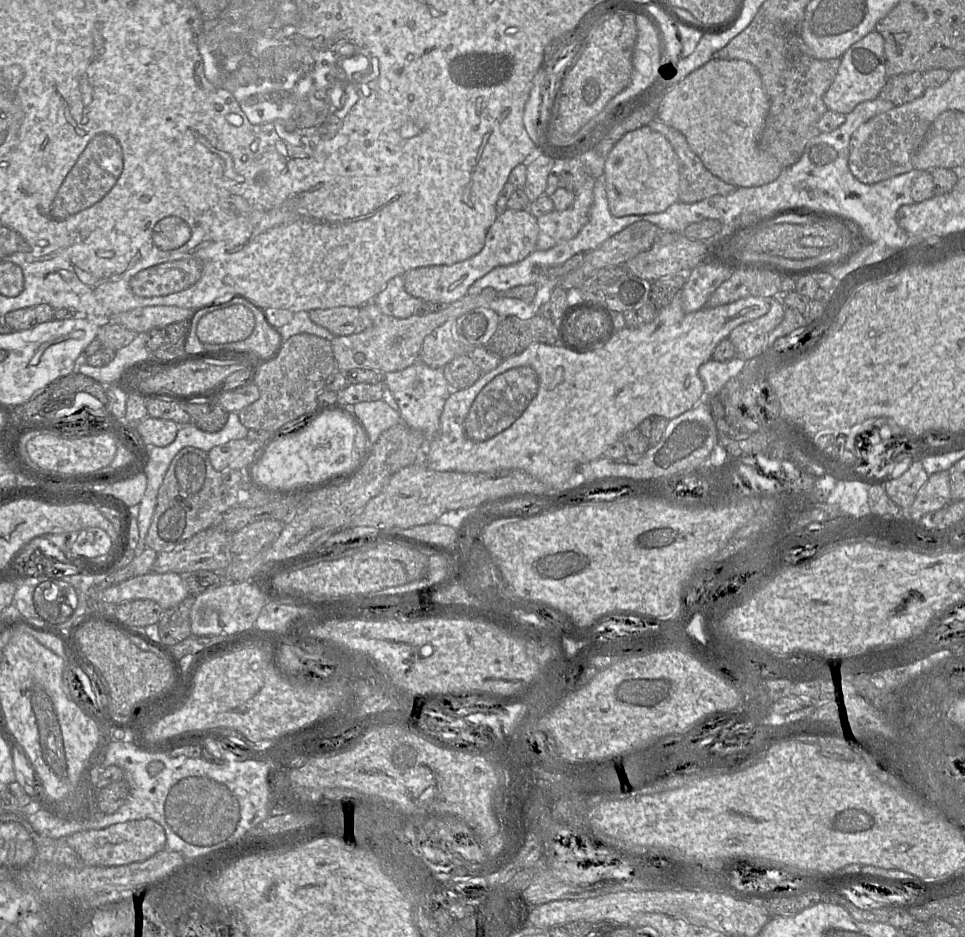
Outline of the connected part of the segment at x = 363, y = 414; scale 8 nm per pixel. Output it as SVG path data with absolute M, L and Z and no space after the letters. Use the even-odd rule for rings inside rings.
M382 400L361 402L348 408L353 418L364 426L371 445L376 443L384 431L402 423L400 411Z

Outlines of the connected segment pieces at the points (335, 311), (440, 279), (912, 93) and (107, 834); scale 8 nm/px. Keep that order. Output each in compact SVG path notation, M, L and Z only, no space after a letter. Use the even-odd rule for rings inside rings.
M360 307L314 309L308 315L315 324L327 329L334 336L360 333L370 326L370 319Z
M506 209L489 228L480 252L452 265L424 266L409 270L403 275L405 290L423 301L450 305L465 297L470 286L494 268L517 263L534 252L538 232L537 218L529 210Z
M915 71L888 77L878 97L899 106L920 97L925 90L922 73Z
M149 818L117 823L103 829L76 832L65 840L87 866L118 866L143 861L166 848L164 828Z

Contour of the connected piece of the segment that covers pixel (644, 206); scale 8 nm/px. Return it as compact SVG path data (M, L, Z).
M648 125L626 133L611 149L603 173L609 209L616 217L659 213L679 201L680 164L672 145Z

